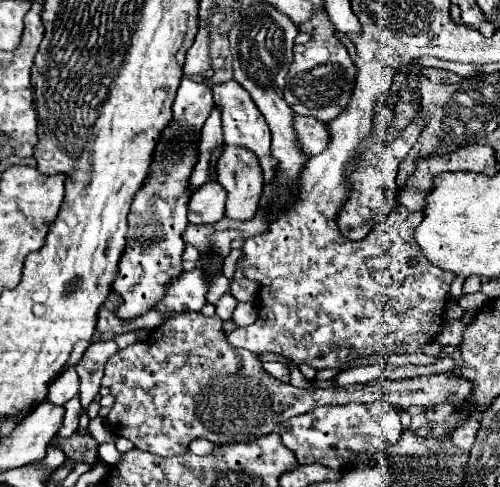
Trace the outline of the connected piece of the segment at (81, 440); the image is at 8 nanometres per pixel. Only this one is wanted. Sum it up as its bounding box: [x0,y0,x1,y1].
[51,431,99,467]

